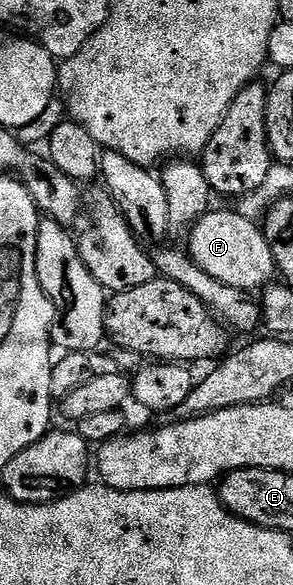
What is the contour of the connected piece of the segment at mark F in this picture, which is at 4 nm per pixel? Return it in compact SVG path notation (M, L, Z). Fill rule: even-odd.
M216 209L204 214L191 229L188 238L190 258L201 269L208 271L212 279L220 279L220 283L228 283L228 287L258 291L271 284L276 277L276 266L259 222L244 219L244 215L236 211L230 210L229 213L226 209Z

